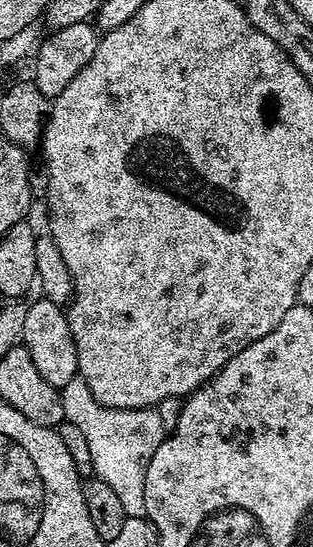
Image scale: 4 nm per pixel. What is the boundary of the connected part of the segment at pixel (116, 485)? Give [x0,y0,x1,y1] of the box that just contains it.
[60,377,166,518]

